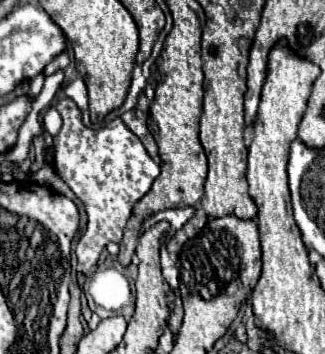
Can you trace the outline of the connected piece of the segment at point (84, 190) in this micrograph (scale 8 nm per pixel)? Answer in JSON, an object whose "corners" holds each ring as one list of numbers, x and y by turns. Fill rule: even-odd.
{"corners":[[59,98,55,108,63,118,63,126,55,136,53,166,61,180,75,192,87,212,87,230,77,244,77,270,81,274,91,272,97,266,99,254,109,242,121,242,123,228,131,216,131,208,149,190,159,176,161,166,147,154,141,140,125,126,121,118,111,120,101,130,71,130,85,128,81,122,81,110,69,98]]}

